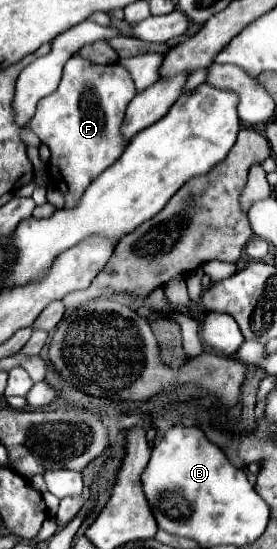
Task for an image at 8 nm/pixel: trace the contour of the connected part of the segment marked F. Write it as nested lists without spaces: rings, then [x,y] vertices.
[[[75,53],[63,67],[59,87],[39,101],[29,127],[51,149],[51,183],[63,193],[67,207],[73,207],[89,183],[123,153],[125,143],[119,127],[125,107],[133,97],[135,87],[131,73],[121,63],[97,65]]]

